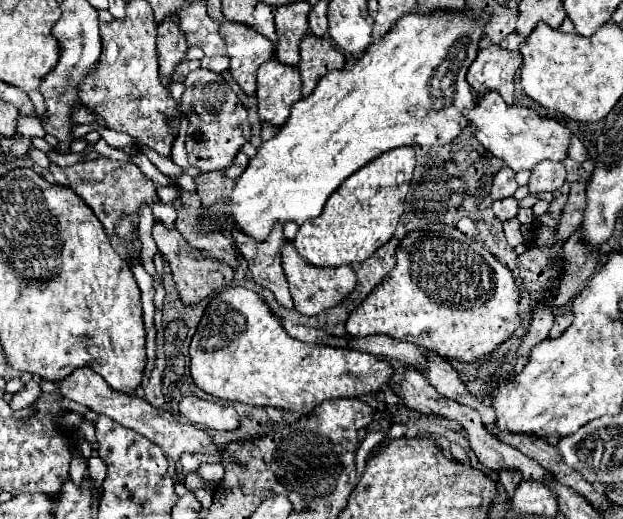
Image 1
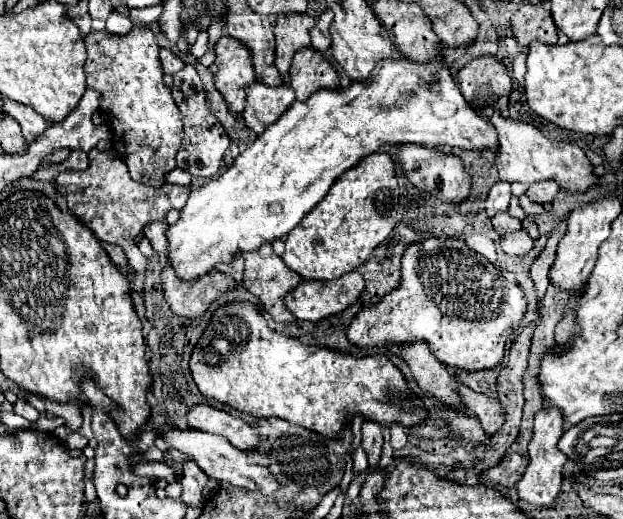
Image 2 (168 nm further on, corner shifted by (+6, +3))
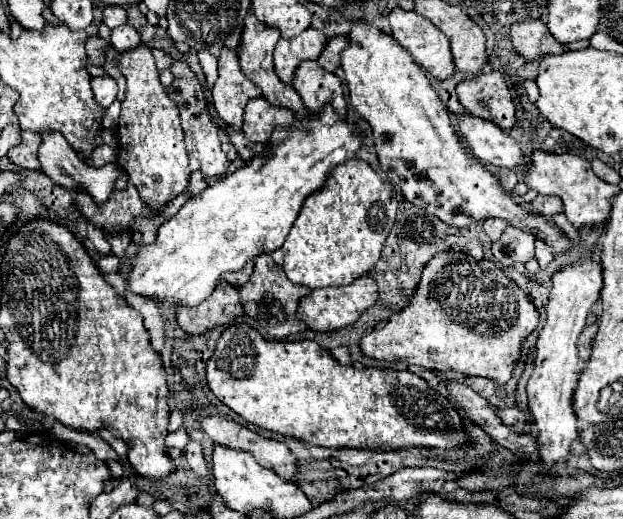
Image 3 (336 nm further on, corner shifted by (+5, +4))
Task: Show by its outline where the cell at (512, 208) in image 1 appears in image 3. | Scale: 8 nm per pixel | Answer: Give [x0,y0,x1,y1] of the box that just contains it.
[492,227,534,267]

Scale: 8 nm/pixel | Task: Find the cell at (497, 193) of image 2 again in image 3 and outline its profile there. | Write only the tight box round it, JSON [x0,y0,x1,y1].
[482,219,508,243]

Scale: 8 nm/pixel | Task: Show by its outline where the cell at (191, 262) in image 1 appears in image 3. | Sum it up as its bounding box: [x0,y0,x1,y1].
[176,283,244,335]

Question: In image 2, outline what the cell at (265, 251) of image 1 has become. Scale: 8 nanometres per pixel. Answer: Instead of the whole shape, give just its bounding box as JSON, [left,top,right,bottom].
[241,244,301,324]

